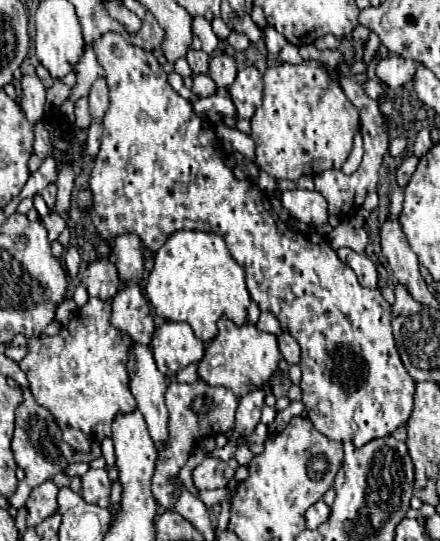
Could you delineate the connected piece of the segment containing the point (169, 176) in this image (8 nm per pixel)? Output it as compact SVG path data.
M105 33L95 41L95 53L97 59L101 63L101 67L105 69L105 79L109 85L109 109L105 113L103 119L103 139L101 139L101 149L99 155L95 157L95 165L89 177L89 191L93 195L93 207L91 207L91 219L93 225L97 227L101 239L111 241L117 235L125 235L125 233L133 233L139 235L141 243L145 249L149 251L157 251L175 231L179 229L197 229L197 231L207 231L207 233L217 233L225 239L233 259L245 269L247 273L247 289L251 299L259 305L261 311L271 311L279 323L287 323L287 331L297 339L299 347L301 347L301 361L299 367L303 371L303 379L301 379L301 389L303 389L303 403L307 409L309 419L313 421L313 425L329 439L333 441L351 441L355 447L365 445L371 439L377 437L385 437L385 435L393 435L395 429L399 425L405 425L409 419L409 413L413 409L413 393L415 393L415 381L409 377L409 373L405 373L405 367L401 365L399 353L395 349L395 341L391 335L391 305L385 301L385 297L381 295L379 289L365 289L359 285L357 275L353 273L353 269L349 269L349 265L345 265L337 253L331 249L331 245L327 243L327 239L319 233L293 233L289 231L289 227L273 213L273 209L269 207L269 197L257 187L253 185L249 179L237 179L233 175L233 171L225 165L223 157L219 155L219 149L215 147L213 141L217 141L215 137L215 127L211 121L201 121L201 117L197 117L197 113L193 113L193 107L187 99L183 99L177 91L173 91L173 87L167 83L167 73L163 71L163 67L157 63L153 53L147 53L135 45L129 45L127 39L121 33Z

